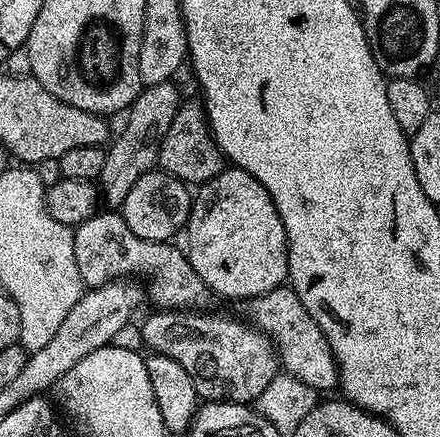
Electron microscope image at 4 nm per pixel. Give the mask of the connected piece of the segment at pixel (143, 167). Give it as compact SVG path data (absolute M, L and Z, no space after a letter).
M170 81L144 86L136 96L134 104L126 111L127 123L124 124L123 131L120 134L118 131L106 147L105 168L101 168L101 176L97 180L104 207L122 207L125 196L129 196L133 184L137 184L141 176L158 167L159 142L163 139L163 134L169 132L169 124L173 124L175 111L181 105L179 90L175 85L174 81Z

